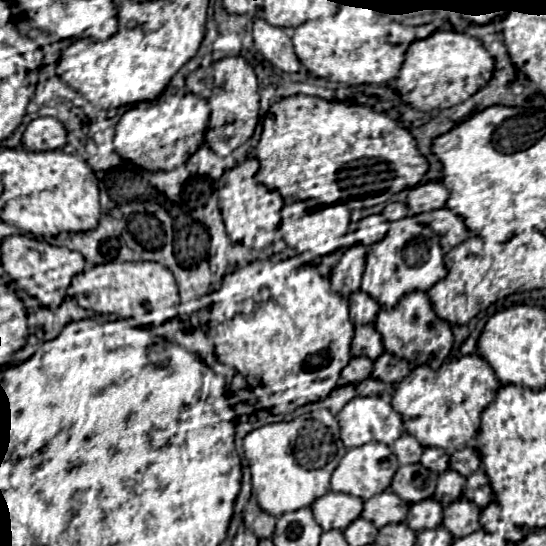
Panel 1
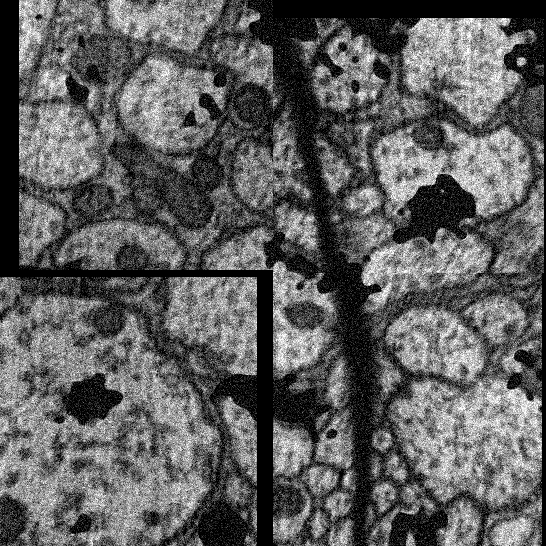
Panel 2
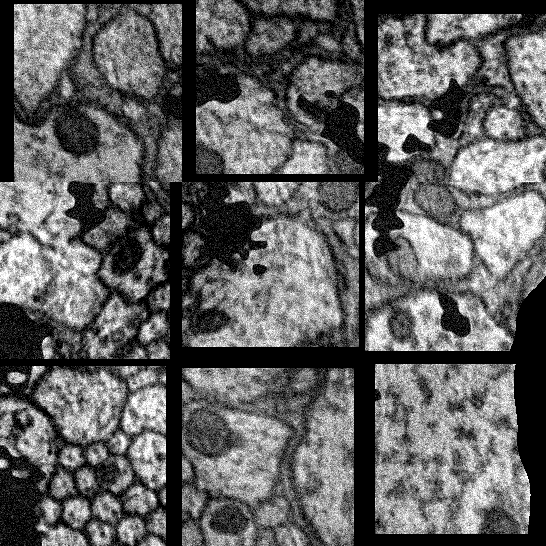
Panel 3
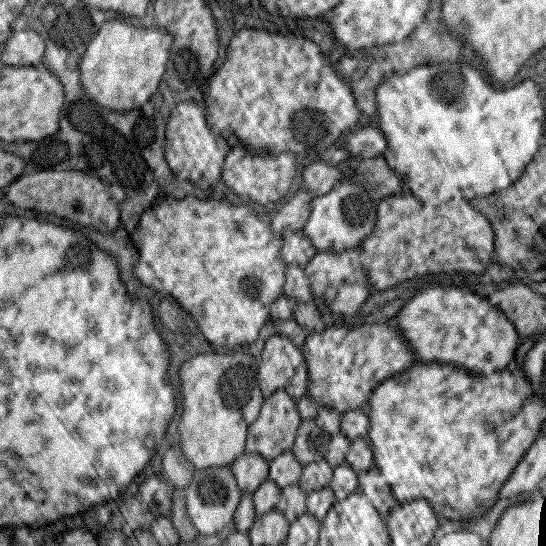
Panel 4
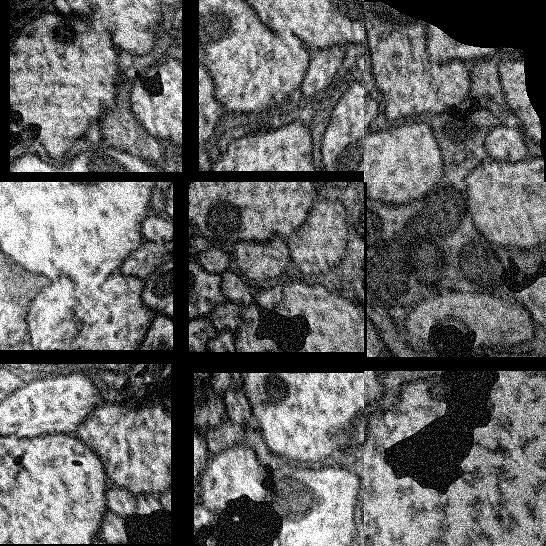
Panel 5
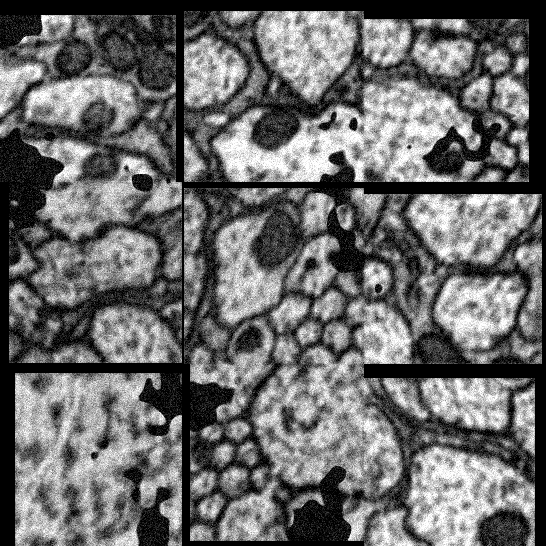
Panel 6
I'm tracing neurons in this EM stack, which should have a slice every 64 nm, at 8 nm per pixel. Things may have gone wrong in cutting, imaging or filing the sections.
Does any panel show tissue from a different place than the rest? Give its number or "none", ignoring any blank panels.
none

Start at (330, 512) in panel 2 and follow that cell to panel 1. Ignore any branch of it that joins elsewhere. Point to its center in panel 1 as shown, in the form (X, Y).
(359, 533)

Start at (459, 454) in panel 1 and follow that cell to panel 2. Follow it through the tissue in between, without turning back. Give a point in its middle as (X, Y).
(380, 440)

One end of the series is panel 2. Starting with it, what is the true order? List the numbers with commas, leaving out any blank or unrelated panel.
2, 4, 5, 3, 6, 1

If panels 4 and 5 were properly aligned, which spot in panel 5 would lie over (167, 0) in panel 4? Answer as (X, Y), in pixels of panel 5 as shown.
(365, 103)

